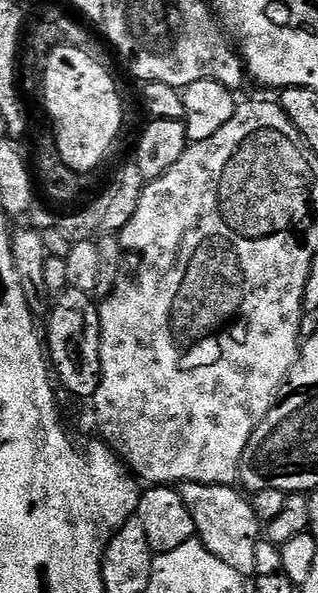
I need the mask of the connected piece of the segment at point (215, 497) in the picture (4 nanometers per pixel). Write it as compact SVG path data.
M182 482L178 489L182 504L186 504L186 508L190 508L190 516L194 516L196 537L202 545L214 552L222 564L230 564L234 572L245 576L254 575L254 564L258 560L256 544L262 538L262 524L258 516L254 516L251 501L236 486Z

